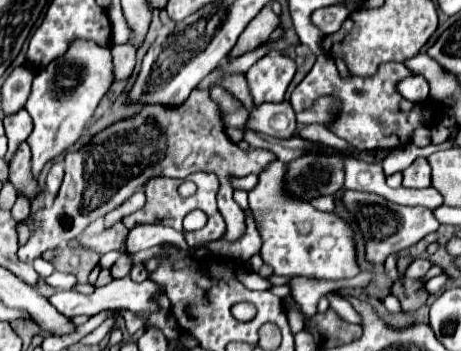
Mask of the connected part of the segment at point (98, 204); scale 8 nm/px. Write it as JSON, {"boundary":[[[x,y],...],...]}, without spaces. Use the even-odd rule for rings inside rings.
{"boundary":[[[192,90],[190,98],[176,110],[164,110],[164,106],[144,106],[144,110],[124,122],[118,122],[98,132],[88,146],[78,152],[66,154],[66,176],[52,208],[44,208],[34,216],[34,234],[18,250],[22,262],[34,262],[44,252],[54,250],[74,238],[78,238],[94,222],[104,220],[108,212],[122,206],[138,188],[144,188],[148,180],[158,176],[186,178],[194,172],[214,172],[220,178],[218,210],[226,223],[226,232],[220,240],[236,242],[210,242],[208,248],[216,258],[224,262],[244,262],[260,250],[260,234],[256,230],[252,212],[246,214],[233,199],[233,189],[228,184],[228,174],[260,174],[276,156],[268,150],[240,150],[228,140],[220,122],[220,112],[210,100],[208,90]],[[240,238],[240,240],[238,240]]]}

